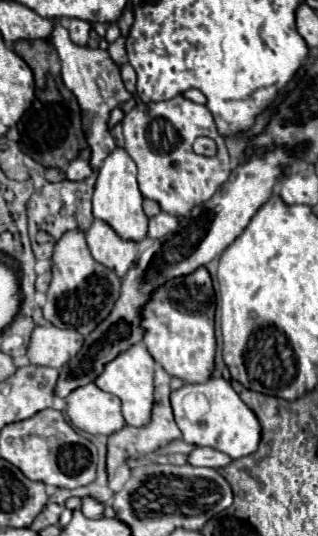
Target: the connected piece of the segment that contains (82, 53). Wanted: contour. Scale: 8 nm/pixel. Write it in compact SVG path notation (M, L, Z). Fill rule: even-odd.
M54 19L54 29L50 35L50 41L54 43L60 59L62 59L62 79L64 85L76 95L80 109L82 109L82 123L84 123L84 133L88 139L88 145L92 147L92 157L90 163L94 169L98 169L102 165L102 161L116 149L116 143L108 131L108 117L110 111L114 107L118 107L120 103L126 103L132 93L126 91L122 77L120 77L120 69L112 63L108 51L104 49L90 49L90 47L80 47L76 43L72 43L66 27Z

